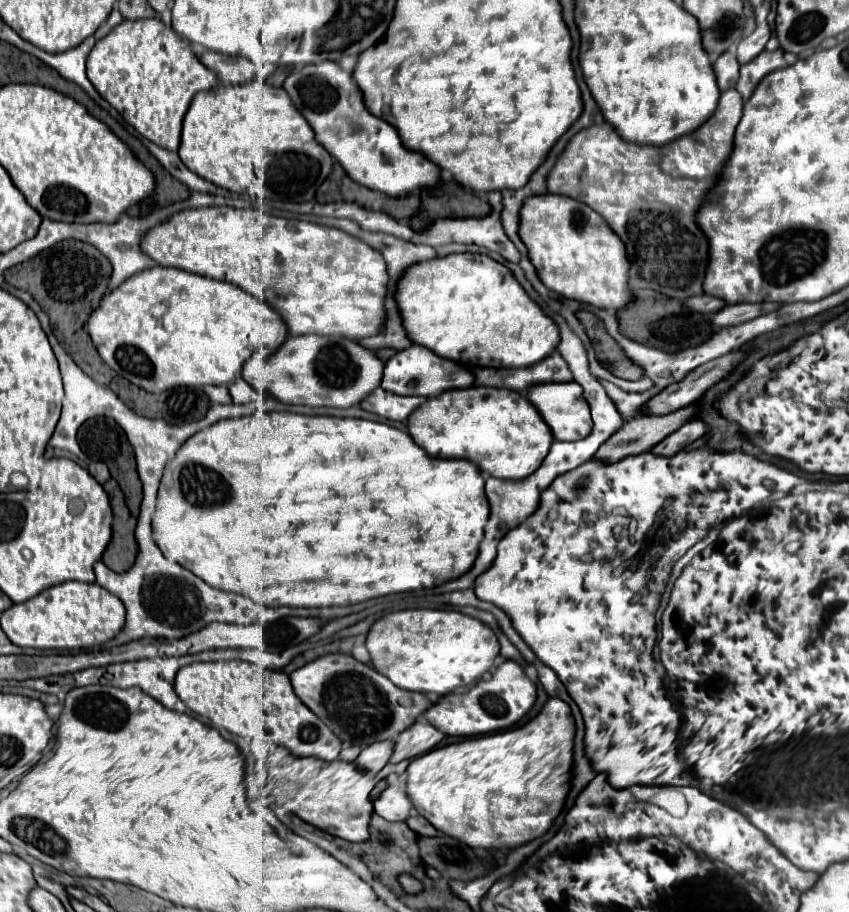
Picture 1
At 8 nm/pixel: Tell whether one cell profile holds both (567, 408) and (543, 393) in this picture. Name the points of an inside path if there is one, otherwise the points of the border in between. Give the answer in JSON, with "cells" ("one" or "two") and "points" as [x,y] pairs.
{"cells":"one","points":[[555,398]]}

